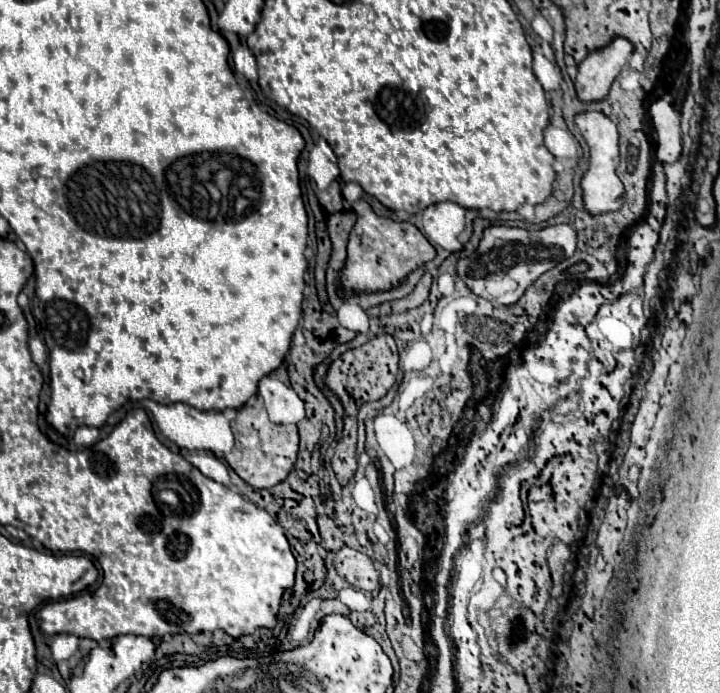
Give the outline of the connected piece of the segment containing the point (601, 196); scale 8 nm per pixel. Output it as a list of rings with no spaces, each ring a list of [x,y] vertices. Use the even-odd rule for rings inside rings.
[[[583,113],[575,117],[575,123],[583,135],[583,139],[589,145],[589,169],[585,171],[581,179],[581,189],[583,189],[583,207],[591,215],[603,215],[615,209],[621,209],[625,189],[623,183],[619,181],[615,169],[619,165],[619,145],[617,145],[617,127],[609,117],[603,113]]]

